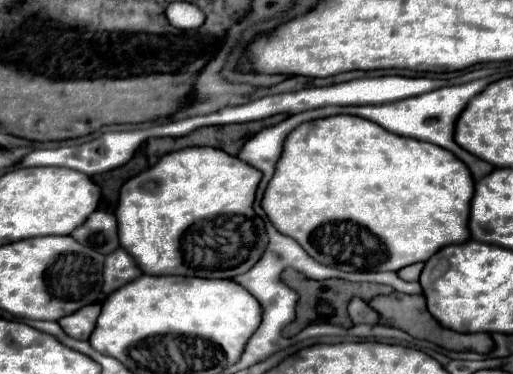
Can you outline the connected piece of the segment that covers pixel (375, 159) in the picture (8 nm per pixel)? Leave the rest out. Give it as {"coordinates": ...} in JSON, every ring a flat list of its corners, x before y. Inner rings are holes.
{"coordinates":[[332,115,332,117,324,117,324,119,306,121,298,129,294,129,290,133,290,137,286,137,286,145,282,147,282,157,278,159,278,169,276,169,274,177,270,179,270,185,266,187,260,205,266,211,272,225,280,233,294,237,302,245,302,249,306,249,306,253,310,253,310,257,314,257,314,261,320,261,322,265,328,265,328,267,334,267,340,271,400,271,406,265,412,265,418,261,428,261,438,249,442,249,446,245,454,245,454,243,462,243,462,241,470,239,468,213,470,213,472,195,474,195,474,179,472,179,468,167,462,165,462,161,458,161,458,157,454,157,450,151,446,151,438,145,426,143,426,141,390,133,362,117]]}

